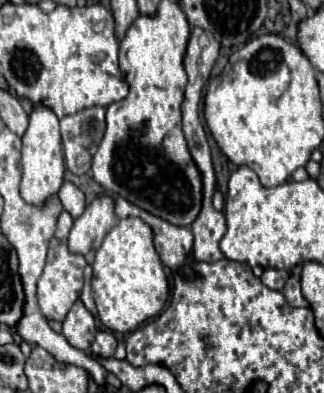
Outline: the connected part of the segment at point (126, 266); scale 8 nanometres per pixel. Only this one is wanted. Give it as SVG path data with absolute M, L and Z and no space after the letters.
M141 218L119 220L95 254L91 286L99 320L113 332L133 332L163 310L169 298L169 282L163 262L153 246L153 230L149 224Z

